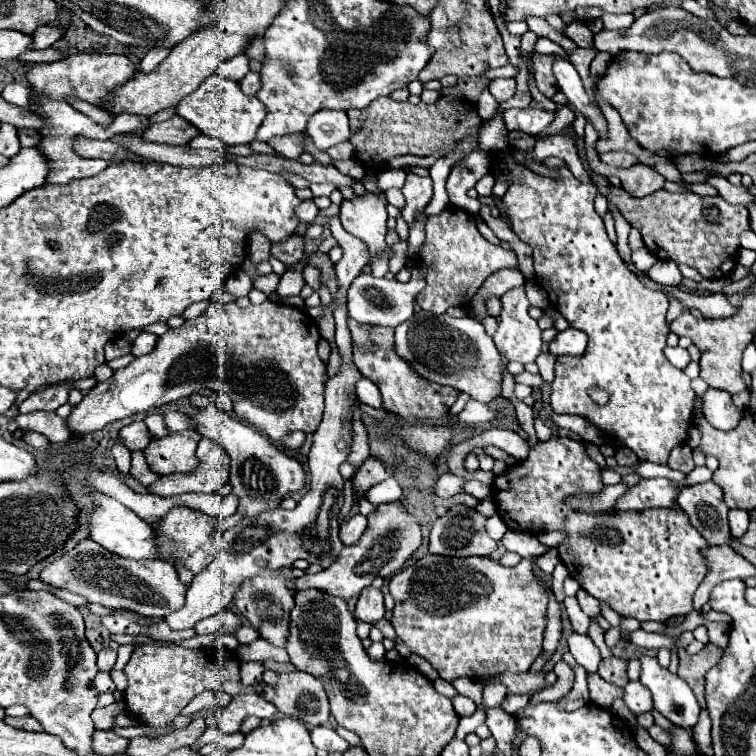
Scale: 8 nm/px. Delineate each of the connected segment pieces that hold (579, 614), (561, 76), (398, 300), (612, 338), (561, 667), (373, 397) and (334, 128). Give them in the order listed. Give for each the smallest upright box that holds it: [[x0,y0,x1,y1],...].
[[563,597,590,634],[554,55,608,137],[348,263,426,327],[496,147,694,465],[530,661,574,705],[356,379,382,409],[308,109,350,151]]

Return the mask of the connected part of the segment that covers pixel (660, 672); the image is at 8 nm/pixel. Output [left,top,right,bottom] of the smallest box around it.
[640,657,700,729]

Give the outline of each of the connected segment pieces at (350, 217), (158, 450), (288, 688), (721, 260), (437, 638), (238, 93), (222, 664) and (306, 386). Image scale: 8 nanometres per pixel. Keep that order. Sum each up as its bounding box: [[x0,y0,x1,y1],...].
[[340,191,388,257],[146,431,202,475],[258,671,330,727],[608,185,750,279],[388,555,548,681],[176,73,266,145],[122,645,256,739],[68,299,326,441]]

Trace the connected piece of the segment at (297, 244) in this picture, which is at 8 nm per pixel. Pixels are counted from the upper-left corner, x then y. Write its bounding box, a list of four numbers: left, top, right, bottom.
[270,233,304,265]

